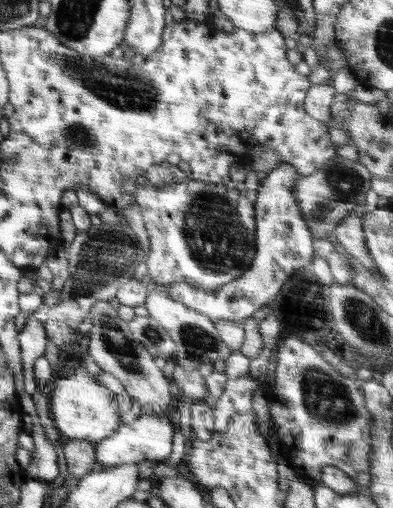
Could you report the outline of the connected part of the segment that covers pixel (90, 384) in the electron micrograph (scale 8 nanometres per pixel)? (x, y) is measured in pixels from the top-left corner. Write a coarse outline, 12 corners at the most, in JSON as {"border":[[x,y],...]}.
{"border":[[84,367],[55,379],[50,414],[64,440],[123,424],[114,393]]}

